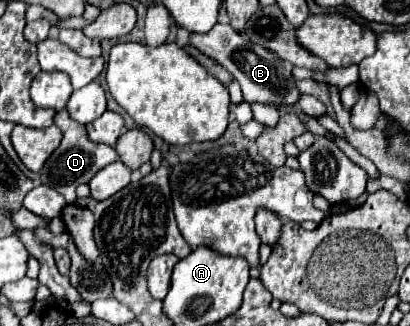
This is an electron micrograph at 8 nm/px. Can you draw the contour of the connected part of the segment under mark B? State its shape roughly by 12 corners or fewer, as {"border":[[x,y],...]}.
{"border":[[231,25],[191,45],[239,81],[243,101],[273,107],[301,97],[291,69]]}

